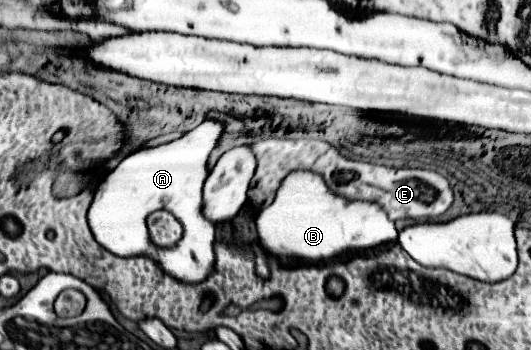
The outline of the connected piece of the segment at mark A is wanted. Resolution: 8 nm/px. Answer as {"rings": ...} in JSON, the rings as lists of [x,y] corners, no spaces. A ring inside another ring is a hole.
{"rings":[[[214,119],[186,133],[184,137],[166,145],[142,147],[128,153],[106,177],[100,181],[94,201],[88,209],[88,223],[96,241],[104,249],[120,257],[148,255],[172,277],[186,283],[204,281],[214,269],[214,223],[202,213],[202,187],[208,177],[206,161],[216,147],[224,127]],[[156,211],[170,211],[184,225],[184,239],[170,249],[156,247],[148,239],[146,217]]]}

